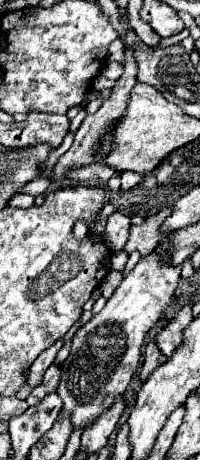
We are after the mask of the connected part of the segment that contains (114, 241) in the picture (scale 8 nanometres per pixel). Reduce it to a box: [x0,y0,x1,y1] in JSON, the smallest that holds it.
[106,212,130,252]

